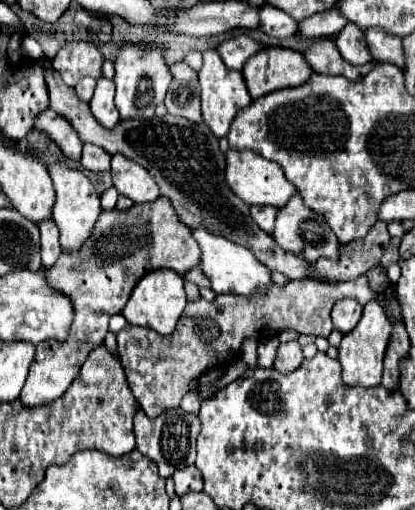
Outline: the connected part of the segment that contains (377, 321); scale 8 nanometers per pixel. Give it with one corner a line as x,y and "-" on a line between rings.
370,301
364,305
362,319
358,325
342,337
342,343
338,347
338,361
342,365
342,381
346,385
362,385
362,387
376,387
382,379
382,359
384,351
388,347
392,325
388,323
388,317
382,313
382,307
376,301

